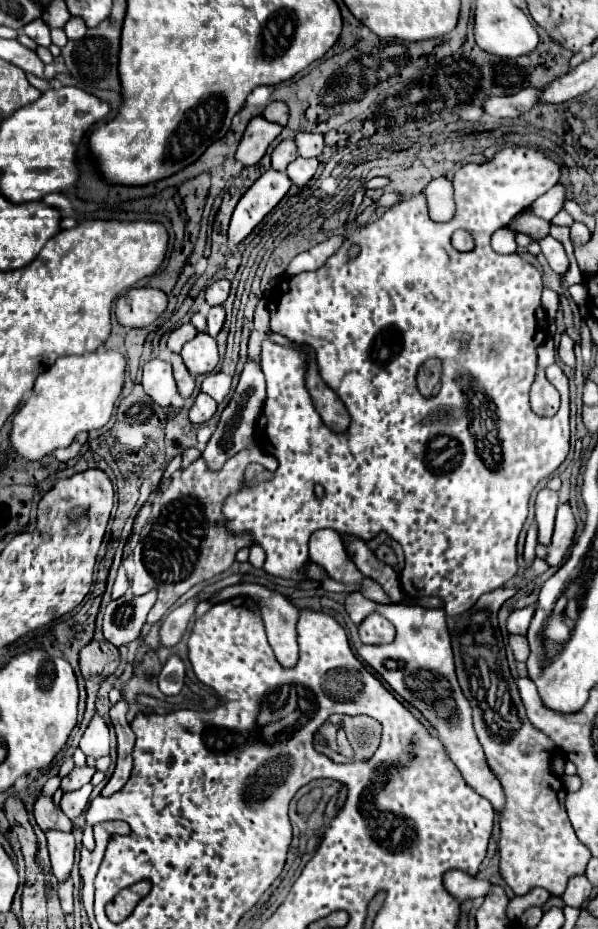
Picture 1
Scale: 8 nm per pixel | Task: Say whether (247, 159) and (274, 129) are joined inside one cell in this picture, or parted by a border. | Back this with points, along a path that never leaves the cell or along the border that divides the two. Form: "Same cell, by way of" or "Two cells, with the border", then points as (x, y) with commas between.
Same cell, by way of (261, 147)

